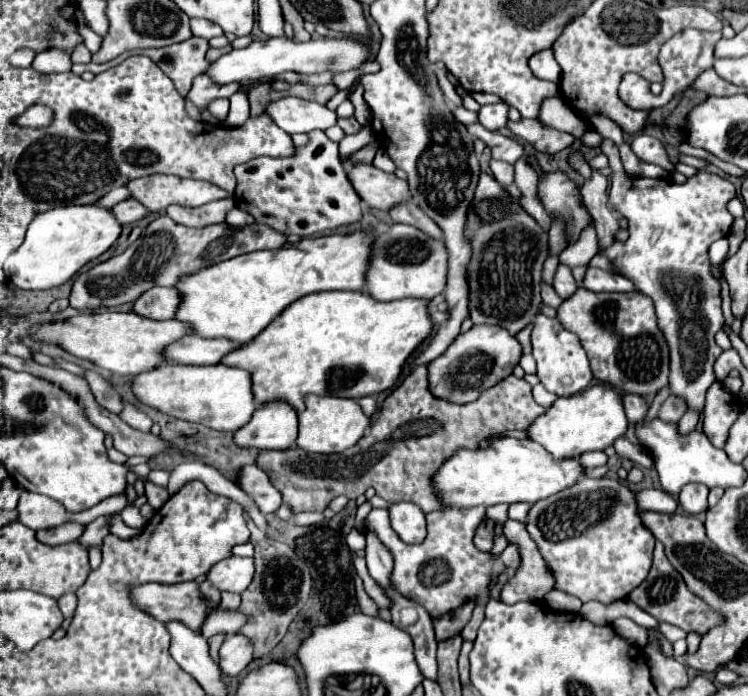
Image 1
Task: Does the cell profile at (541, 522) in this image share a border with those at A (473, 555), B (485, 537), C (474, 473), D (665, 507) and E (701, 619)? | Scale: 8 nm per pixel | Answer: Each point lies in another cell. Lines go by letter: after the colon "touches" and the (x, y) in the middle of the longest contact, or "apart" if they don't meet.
A: apart
B: apart
C: touches (558, 491)
D: touches (636, 502)
E: touches (648, 571)

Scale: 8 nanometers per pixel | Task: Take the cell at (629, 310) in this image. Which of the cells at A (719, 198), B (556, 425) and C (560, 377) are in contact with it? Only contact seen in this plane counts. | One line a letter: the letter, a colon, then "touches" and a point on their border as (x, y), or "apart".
A: touches (659, 329)
B: touches (609, 385)
C: touches (581, 345)

